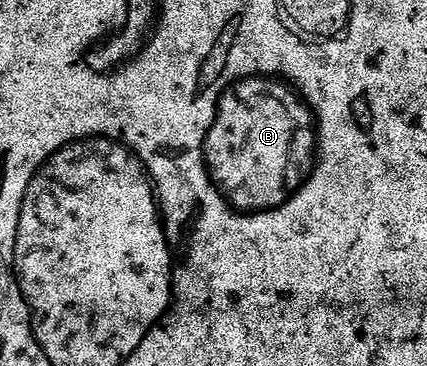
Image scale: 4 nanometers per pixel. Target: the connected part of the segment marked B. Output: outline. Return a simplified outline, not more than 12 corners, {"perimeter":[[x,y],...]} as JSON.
{"perimeter":[[282,80],[222,94],[236,160],[312,160],[316,117]]}

